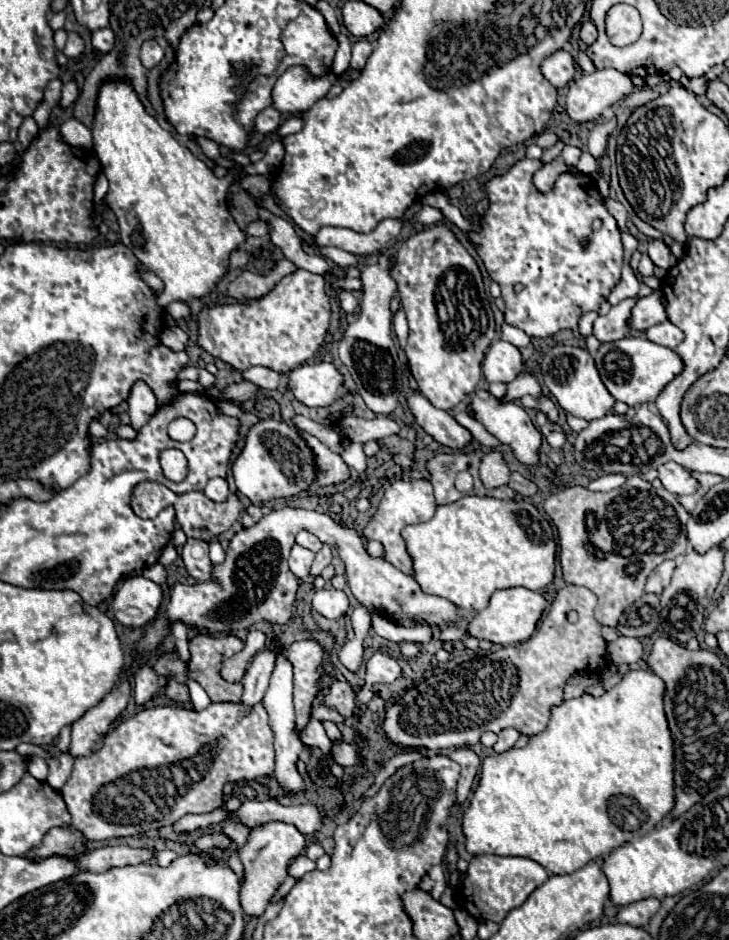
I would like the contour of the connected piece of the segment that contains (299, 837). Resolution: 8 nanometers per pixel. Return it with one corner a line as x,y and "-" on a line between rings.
267,823
261,829
251,829
247,845
239,851
243,863
241,881
241,907
249,917
261,917
287,877
287,867
293,857
305,849
305,835
287,823

